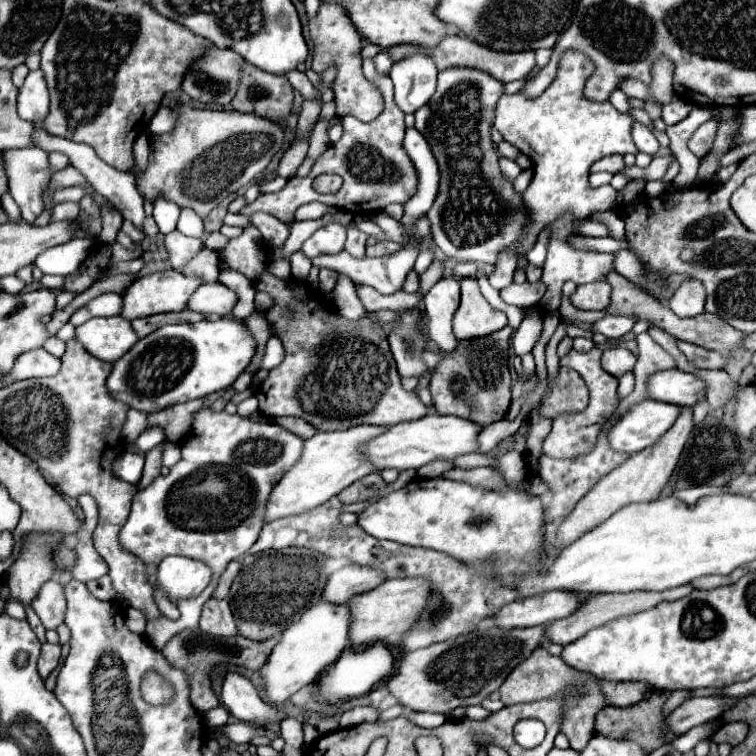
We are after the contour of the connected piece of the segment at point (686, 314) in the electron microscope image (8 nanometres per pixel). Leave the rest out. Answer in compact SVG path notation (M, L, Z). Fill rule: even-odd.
M687 280L669 300L671 310L679 318L693 318L703 312L705 304L705 288L699 280Z

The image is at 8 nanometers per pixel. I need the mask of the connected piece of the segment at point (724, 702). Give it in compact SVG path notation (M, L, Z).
M715 696L689 698L667 716L667 724L671 724L671 732L679 732L679 736L681 736L687 730L691 730L693 726L719 718L721 712L725 708L729 708L735 700L739 700L739 698L729 698L729 696L727 698L715 698Z

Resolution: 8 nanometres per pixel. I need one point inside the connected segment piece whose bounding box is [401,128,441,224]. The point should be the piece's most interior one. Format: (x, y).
(419, 151)

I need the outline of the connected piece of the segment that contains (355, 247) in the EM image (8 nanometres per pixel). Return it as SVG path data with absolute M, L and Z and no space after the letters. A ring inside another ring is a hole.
M347 228L347 252L351 256L357 256L357 258L365 256L365 240L367 240L367 234L363 234L357 228Z

